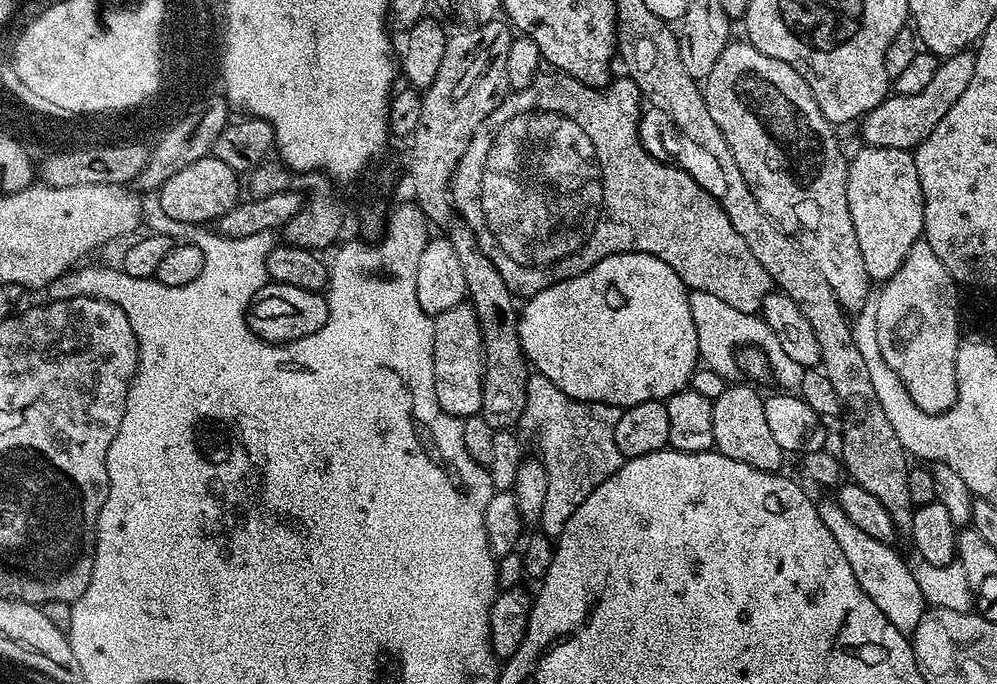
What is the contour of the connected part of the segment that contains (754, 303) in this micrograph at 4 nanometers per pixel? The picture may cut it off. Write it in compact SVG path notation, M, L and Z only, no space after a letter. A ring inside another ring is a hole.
M549 73L536 76L530 86L518 92L511 91L506 96L509 100L524 96L528 104L520 104L520 112L512 112L508 120L500 120L500 124L488 128L488 148L480 156L476 178L486 178L486 194L482 200L490 220L488 228L480 226L476 236L490 262L505 274L504 260L508 256L500 254L500 244L504 252L520 252L524 256L520 260L530 264L532 270L526 277L513 277L512 282L528 298L540 292L541 285L549 287L574 278L602 262L602 258L619 252L641 252L666 262L682 278L685 288L714 294L714 298L726 302L726 306L734 306L734 310L742 310L742 314L759 313L764 299L774 288L770 274L762 270L758 258L750 254L750 246L730 226L730 218L726 218L719 199L702 188L687 171L673 163L649 158L640 131L642 93L637 84L621 76L602 91L591 89L564 73ZM538 266L548 268L548 272L534 274Z

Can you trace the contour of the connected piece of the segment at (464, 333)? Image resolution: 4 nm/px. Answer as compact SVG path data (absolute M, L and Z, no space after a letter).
M463 302L435 316L432 322L434 342L434 394L444 412L461 418L474 416L482 406L484 385L484 343L480 337L480 323L471 303Z

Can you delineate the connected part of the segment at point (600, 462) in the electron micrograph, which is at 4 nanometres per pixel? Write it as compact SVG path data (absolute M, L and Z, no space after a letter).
M539 374L529 375L526 382L526 406L524 415L530 421L540 420L539 459L544 462L546 478L546 502L542 502L539 531L549 538L558 538L574 510L586 502L586 498L610 474L620 468L622 457L618 442L614 442L614 426L618 426L621 409L613 404L595 404L589 400L570 398L550 378Z

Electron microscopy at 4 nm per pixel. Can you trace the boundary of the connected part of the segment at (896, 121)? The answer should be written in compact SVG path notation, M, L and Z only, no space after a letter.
M965 50L953 56L943 57L938 66L938 74L926 86L926 90L918 90L918 94L892 94L882 101L877 108L870 110L859 125L863 143L870 148L907 148L915 149L946 118L950 106L962 98L966 86L970 86L970 78L974 78L976 53Z

